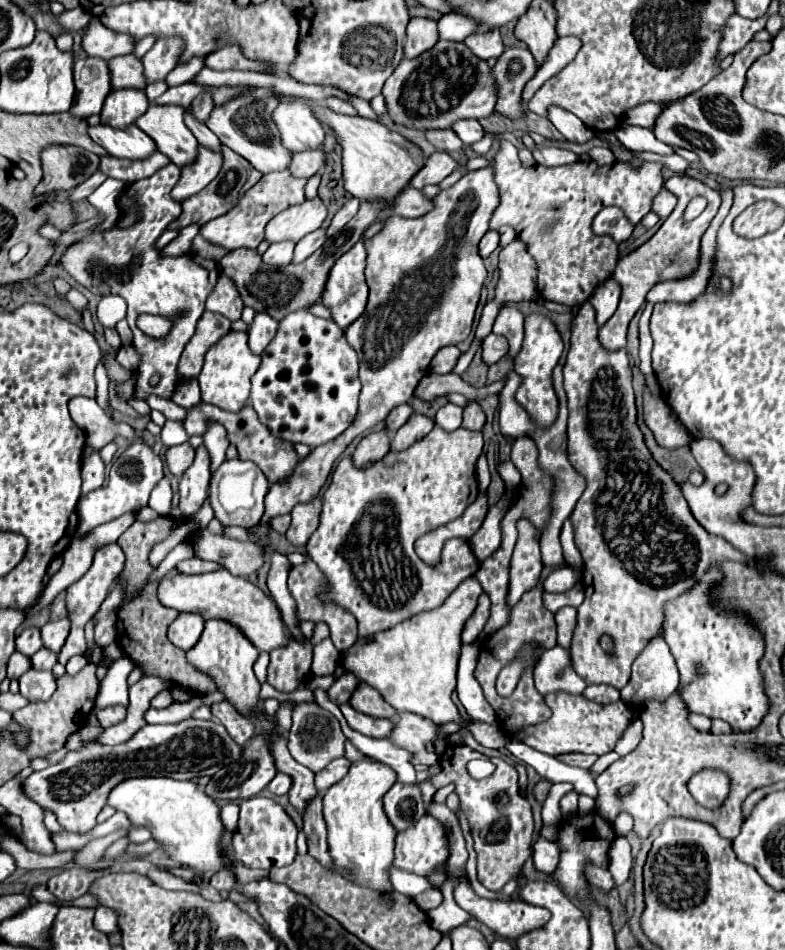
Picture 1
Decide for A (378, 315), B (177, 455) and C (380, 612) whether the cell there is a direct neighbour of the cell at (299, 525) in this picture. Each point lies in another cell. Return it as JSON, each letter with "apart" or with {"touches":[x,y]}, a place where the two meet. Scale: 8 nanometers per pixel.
{"A":{"touches":[303,502]},"B":"apart","C":{"touches":[318,522]}}

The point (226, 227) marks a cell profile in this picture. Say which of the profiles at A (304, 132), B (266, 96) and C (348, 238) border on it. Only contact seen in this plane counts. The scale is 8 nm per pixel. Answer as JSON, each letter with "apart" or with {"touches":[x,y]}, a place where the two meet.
{"A":"apart","B":{"touches":[275,170]},"C":{"touches":[243,247]}}

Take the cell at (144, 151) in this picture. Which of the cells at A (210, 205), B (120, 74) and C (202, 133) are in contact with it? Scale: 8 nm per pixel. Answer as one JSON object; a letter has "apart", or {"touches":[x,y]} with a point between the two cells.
{"A":"apart","B":"apart","C":"apart"}

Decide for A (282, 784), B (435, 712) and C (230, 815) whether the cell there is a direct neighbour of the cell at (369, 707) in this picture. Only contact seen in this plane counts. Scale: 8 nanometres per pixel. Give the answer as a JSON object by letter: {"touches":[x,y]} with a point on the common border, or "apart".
{"A":"apart","B":{"touches":[381,695]},"C":"apart"}

